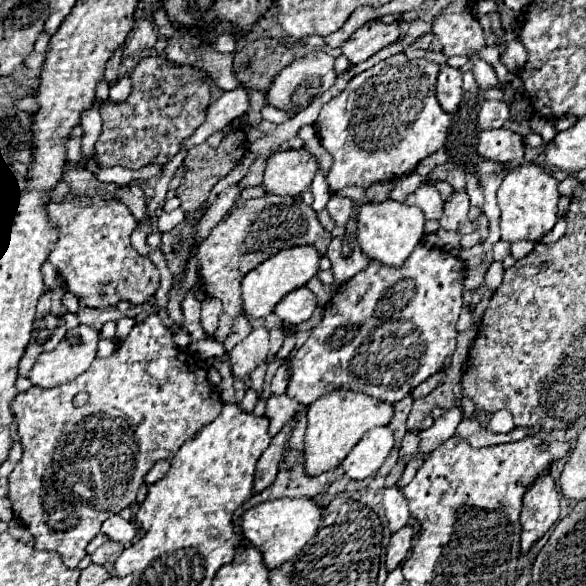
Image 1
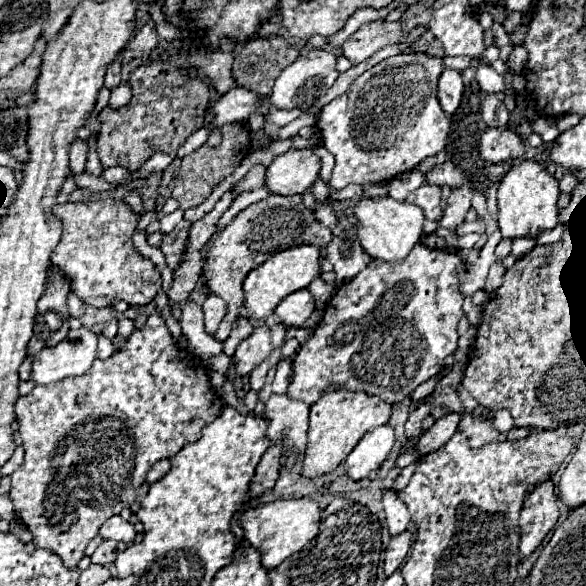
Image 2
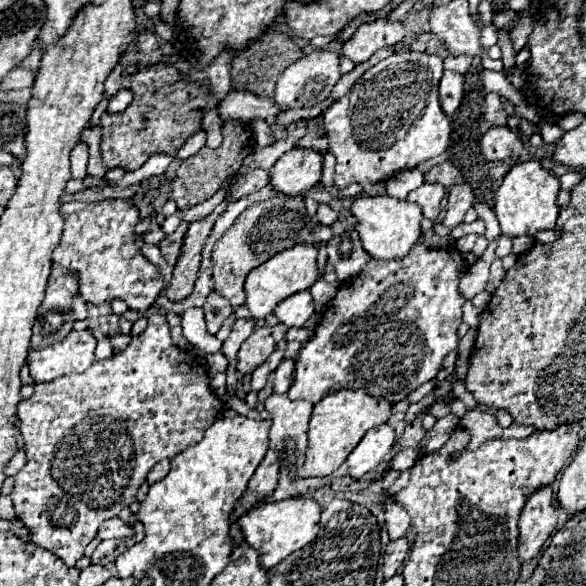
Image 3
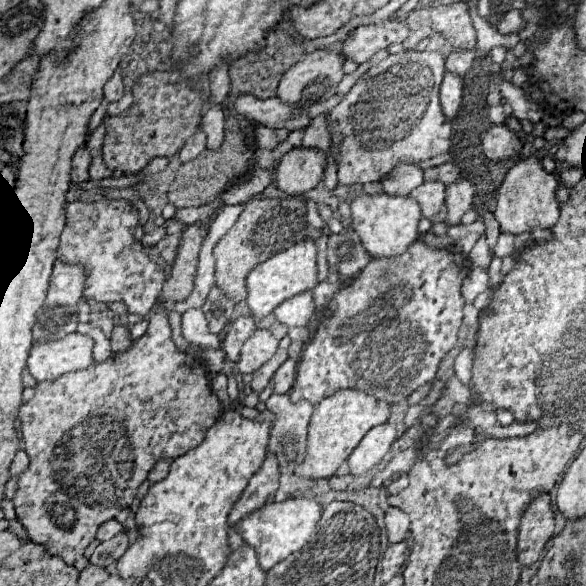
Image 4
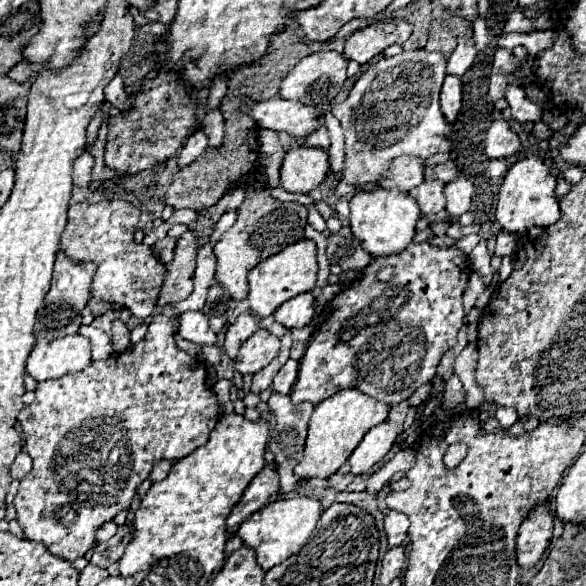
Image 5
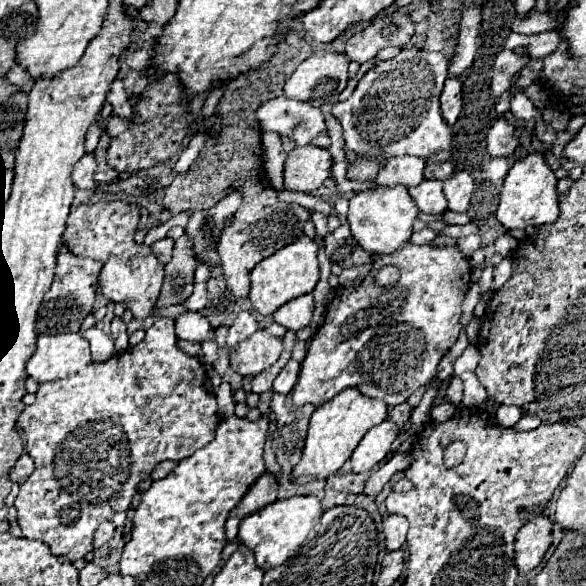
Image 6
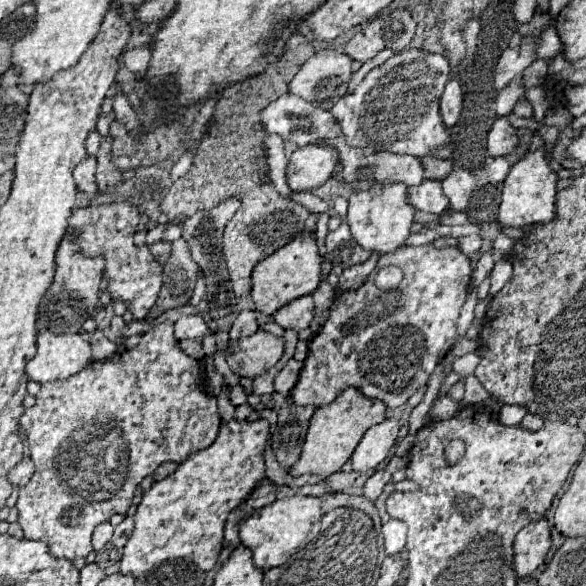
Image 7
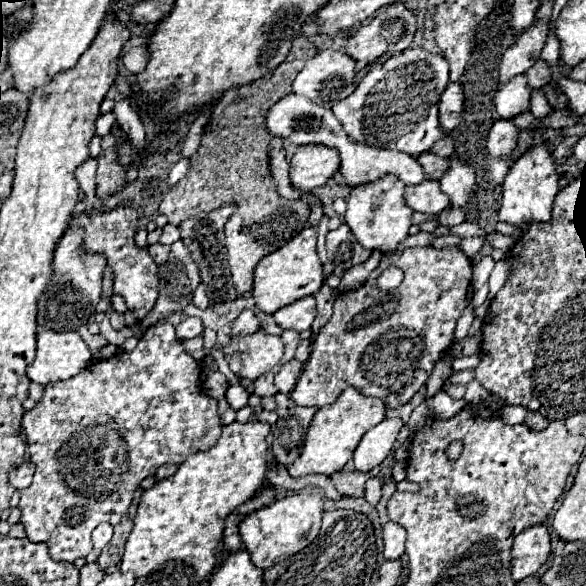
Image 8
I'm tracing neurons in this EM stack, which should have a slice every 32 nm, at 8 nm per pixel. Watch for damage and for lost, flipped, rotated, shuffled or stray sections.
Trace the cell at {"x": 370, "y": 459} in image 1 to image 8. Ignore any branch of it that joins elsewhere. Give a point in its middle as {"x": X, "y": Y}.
{"x": 374, "y": 448}

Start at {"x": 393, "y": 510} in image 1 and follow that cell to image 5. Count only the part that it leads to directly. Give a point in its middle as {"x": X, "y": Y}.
{"x": 397, "y": 527}

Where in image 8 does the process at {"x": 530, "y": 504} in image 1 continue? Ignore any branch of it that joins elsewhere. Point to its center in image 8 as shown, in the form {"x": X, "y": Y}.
{"x": 532, "y": 548}

